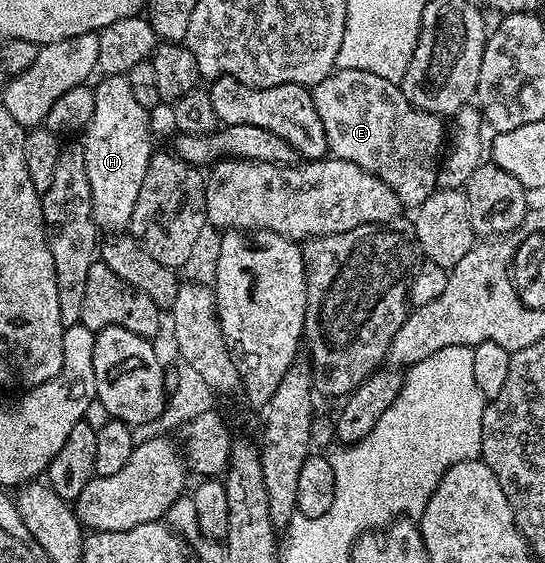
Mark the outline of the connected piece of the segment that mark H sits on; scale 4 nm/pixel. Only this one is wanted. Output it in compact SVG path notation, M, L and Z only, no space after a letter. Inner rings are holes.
M107 75L102 78L100 85L94 86L95 98L93 99L93 119L89 119L87 128L81 137L81 144L85 151L85 171L89 175L89 191L91 192L91 210L95 216L96 226L100 230L111 229L107 231L123 231L130 226L131 216L133 215L133 207L137 203L137 195L141 195L141 183L145 180L145 171L149 167L149 159L153 152L151 146L151 116L152 114L145 107L141 107L141 103L137 103L137 98L133 96L133 90L129 88L126 76L123 75Z

